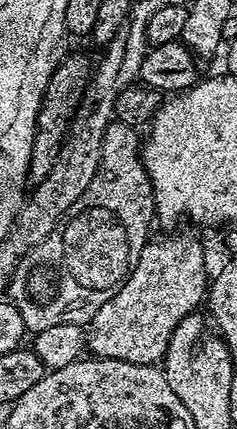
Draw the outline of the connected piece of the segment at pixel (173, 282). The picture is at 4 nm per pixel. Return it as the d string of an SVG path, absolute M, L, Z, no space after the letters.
M168 233L165 237L149 240L148 244L142 247L142 255L138 255L138 263L129 272L128 277L122 283L122 287L110 299L106 299L106 303L102 303L102 307L98 307L98 311L92 316L91 321L86 325L86 345L90 350L93 358L99 359L105 357L111 361L125 361L126 363L134 363L135 365L156 365L163 362L170 339L174 335L174 327L178 327L178 323L182 323L182 319L186 319L186 315L197 312L205 304L210 288L210 269L208 273L208 265L204 262L204 245L192 233Z

